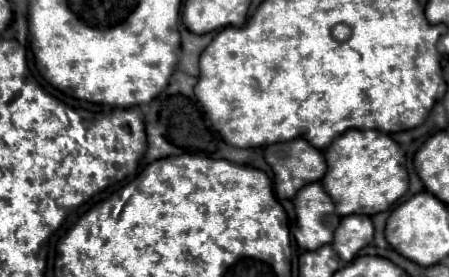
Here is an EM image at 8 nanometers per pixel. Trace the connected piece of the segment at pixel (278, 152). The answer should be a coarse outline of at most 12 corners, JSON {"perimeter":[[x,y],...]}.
{"perimeter":[[304,138],[270,144],[264,156],[280,200],[326,172]]}

